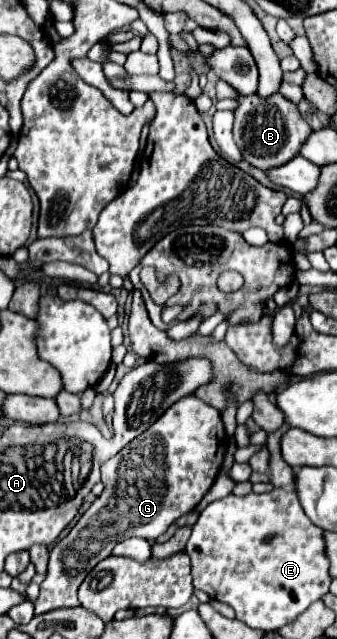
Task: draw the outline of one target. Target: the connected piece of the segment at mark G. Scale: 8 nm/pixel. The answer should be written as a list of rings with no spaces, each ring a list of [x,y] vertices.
[[[187,396],[179,400],[179,404],[167,408],[167,412],[163,412],[163,416],[155,424],[151,424],[151,428],[147,428],[147,432],[137,436],[131,444],[127,444],[121,452],[107,460],[101,466],[101,482],[105,484],[103,494],[91,504],[89,510],[81,514],[73,530],[63,540],[59,540],[49,554],[49,570],[47,578],[41,584],[39,598],[35,600],[35,614],[79,606],[79,584],[103,558],[111,556],[111,550],[115,548],[115,544],[119,544],[119,540],[127,540],[133,536],[155,540],[171,526],[171,522],[191,512],[215,482],[215,476],[219,474],[219,468],[223,464],[227,444],[229,438],[225,434],[219,410],[205,404],[197,396]]]

